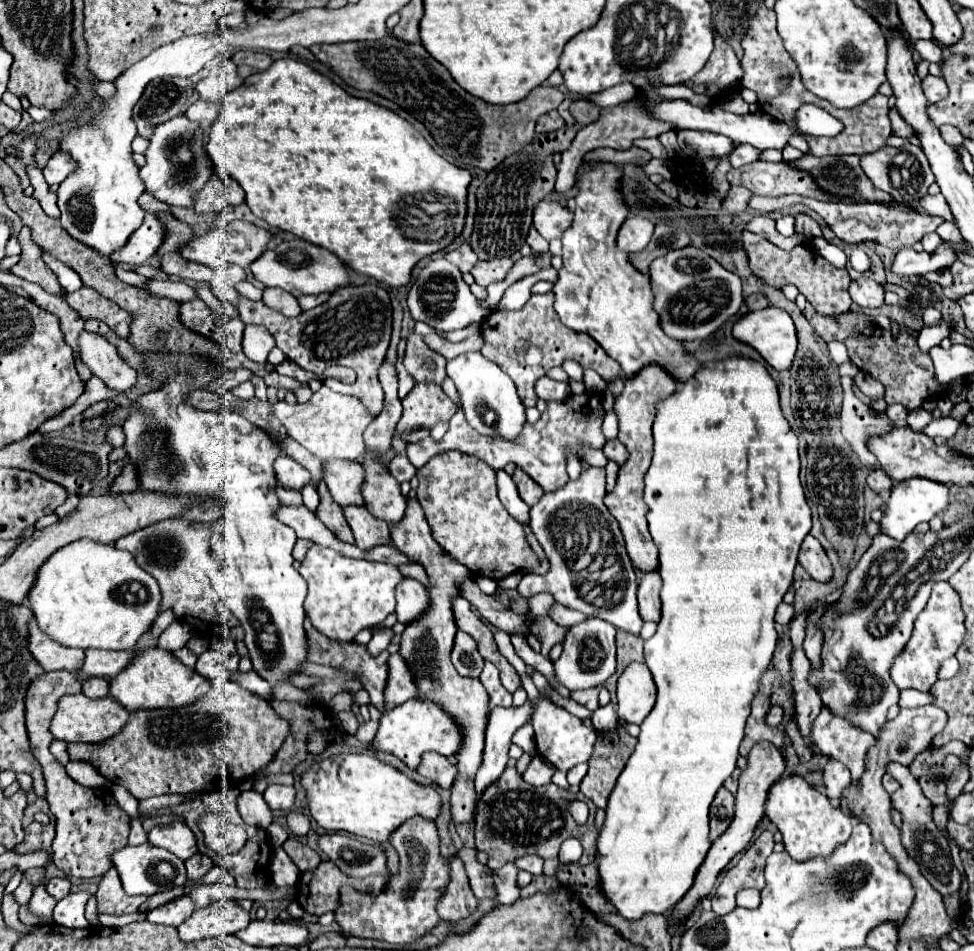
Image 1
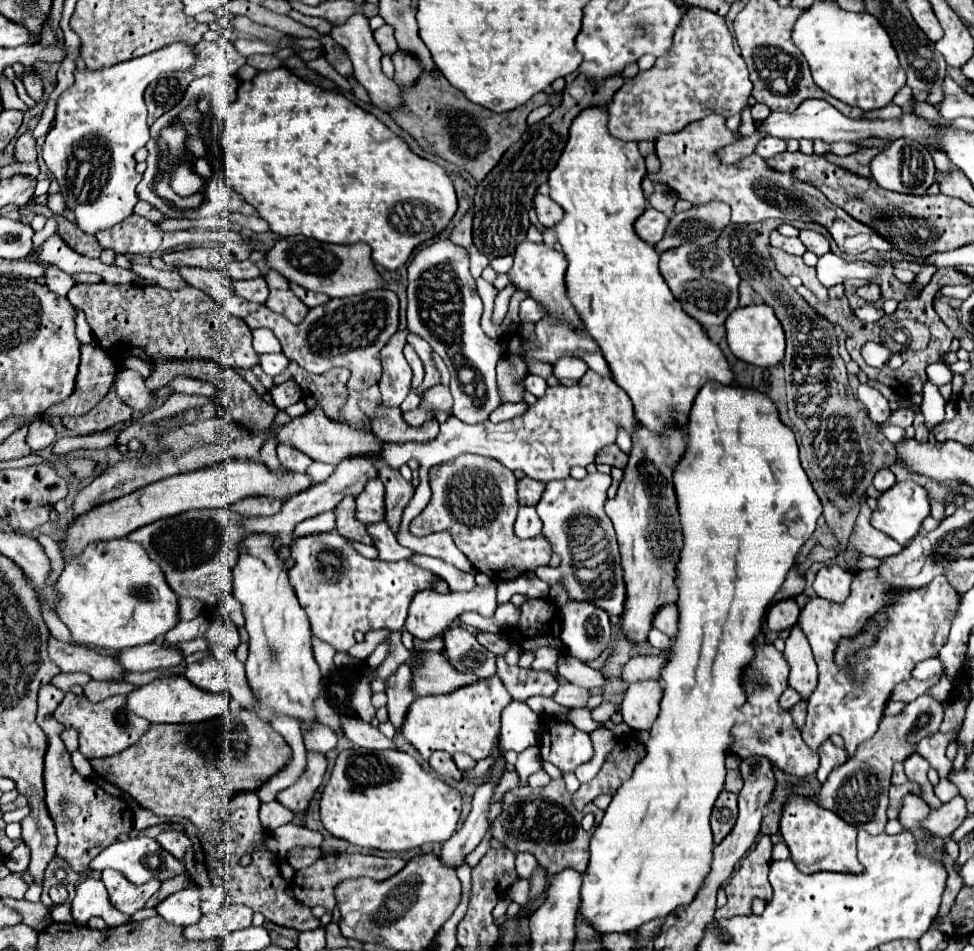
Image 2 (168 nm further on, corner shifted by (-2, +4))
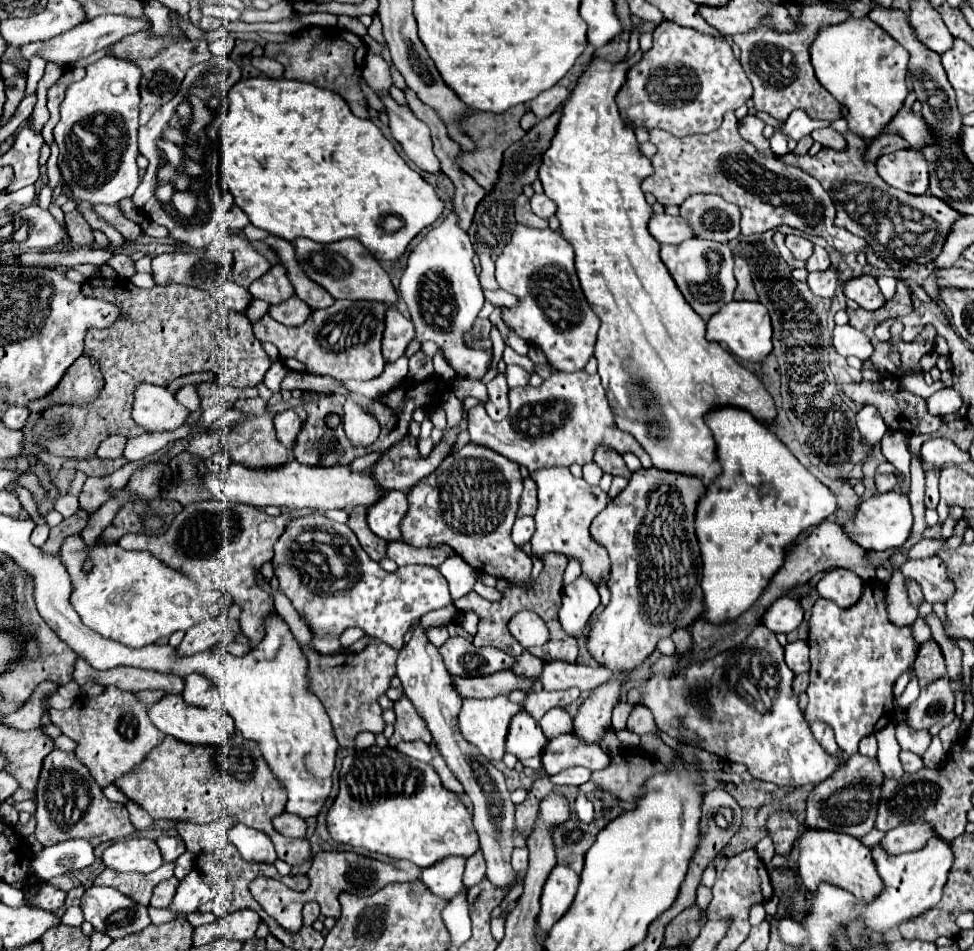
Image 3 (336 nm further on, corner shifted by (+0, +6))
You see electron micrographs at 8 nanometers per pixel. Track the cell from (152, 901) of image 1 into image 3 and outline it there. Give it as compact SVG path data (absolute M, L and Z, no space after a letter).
M169 878L167 882L161 882L161 884L153 890L149 905L155 908L167 909L171 898L173 898L173 892L175 892L177 884L179 884L177 878Z

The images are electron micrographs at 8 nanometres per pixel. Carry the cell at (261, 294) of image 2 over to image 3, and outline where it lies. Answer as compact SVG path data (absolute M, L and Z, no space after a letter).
M253 300L251 302L251 306L247 308L247 318L251 320L251 324L255 324L257 320L261 320L261 316L265 316L269 312L269 304L265 304L265 302L261 302L261 300Z

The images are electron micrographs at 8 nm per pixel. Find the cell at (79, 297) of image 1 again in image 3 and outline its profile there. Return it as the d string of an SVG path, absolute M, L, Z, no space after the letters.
M99 278L99 280L87 280L83 286L83 294L117 304L123 310L123 318L117 320L107 330L89 330L85 336L85 352L83 354L99 364L99 370L105 380L101 394L93 402L77 406L77 408L73 408L69 404L51 406L41 412L39 420L33 426L33 442L55 456L83 460L83 458L95 456L99 444L113 434L121 434L125 438L135 438L135 436L145 434L147 430L139 428L135 424L135 420L131 418L133 388L141 382L169 386L169 382L173 382L175 378L185 376L185 374L213 372L221 386L249 388L249 386L257 386L259 382L263 382L263 376L271 366L271 358L265 354L261 342L255 338L247 316L231 312L225 304L217 302L205 290L185 288L179 284L153 286L149 290L141 290L127 278L115 278L115 280Z

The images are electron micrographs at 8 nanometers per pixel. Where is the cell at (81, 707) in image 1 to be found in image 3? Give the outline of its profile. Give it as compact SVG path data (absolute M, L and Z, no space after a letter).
M107 686L101 696L81 696L69 710L49 710L49 716L65 736L77 742L77 758L89 768L97 784L105 788L105 784L115 784L121 776L133 772L133 768L137 768L137 764L141 764L141 760L145 760L145 756L149 756L149 752L165 738L165 734L151 724L147 710L149 708L141 704L135 694Z

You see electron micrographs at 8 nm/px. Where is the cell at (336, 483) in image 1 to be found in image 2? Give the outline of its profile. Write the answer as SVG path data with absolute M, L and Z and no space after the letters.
M379 478L367 480L367 486L361 494L355 496L355 516L363 524L367 522L379 522L385 514L385 502L383 502L383 482Z

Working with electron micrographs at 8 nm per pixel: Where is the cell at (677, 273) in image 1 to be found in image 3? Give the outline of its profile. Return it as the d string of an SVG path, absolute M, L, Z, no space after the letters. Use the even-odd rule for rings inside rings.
M691 238L677 246L661 246L661 260L667 266L669 274L677 282L677 288L685 296L685 300L697 310L703 320L709 320L715 312L719 312L725 304L733 300L735 276L733 276L733 252L727 244L703 238ZM715 252L721 256L717 264L711 264L707 254Z

